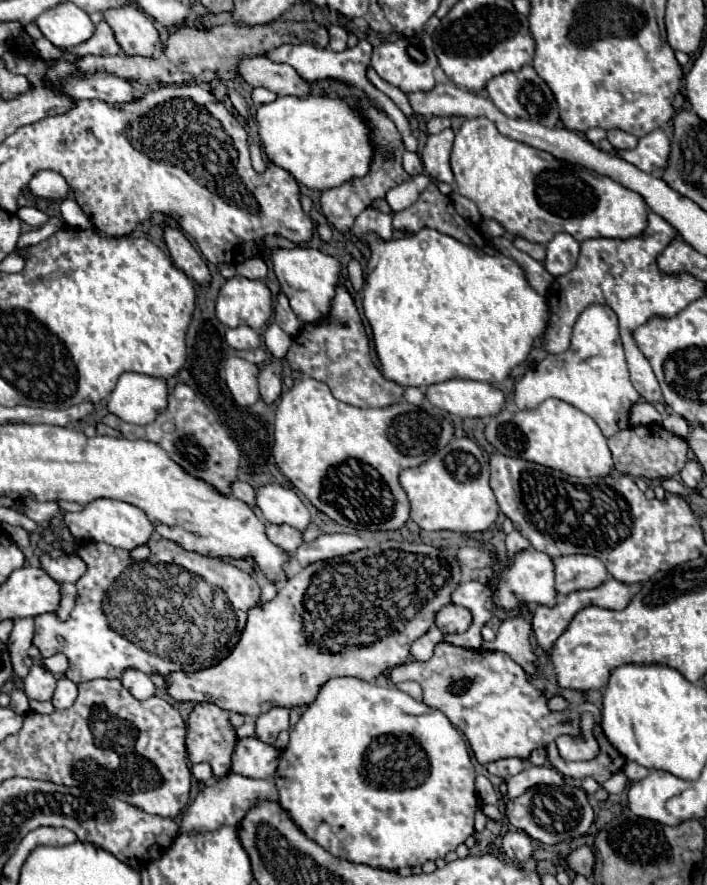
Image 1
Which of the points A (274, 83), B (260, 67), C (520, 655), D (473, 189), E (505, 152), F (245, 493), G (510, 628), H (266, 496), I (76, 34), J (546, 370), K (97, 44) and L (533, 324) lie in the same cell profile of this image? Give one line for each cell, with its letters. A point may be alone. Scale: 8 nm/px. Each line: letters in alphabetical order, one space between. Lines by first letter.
A B
C G
D E
F
H
I
J
K
L

